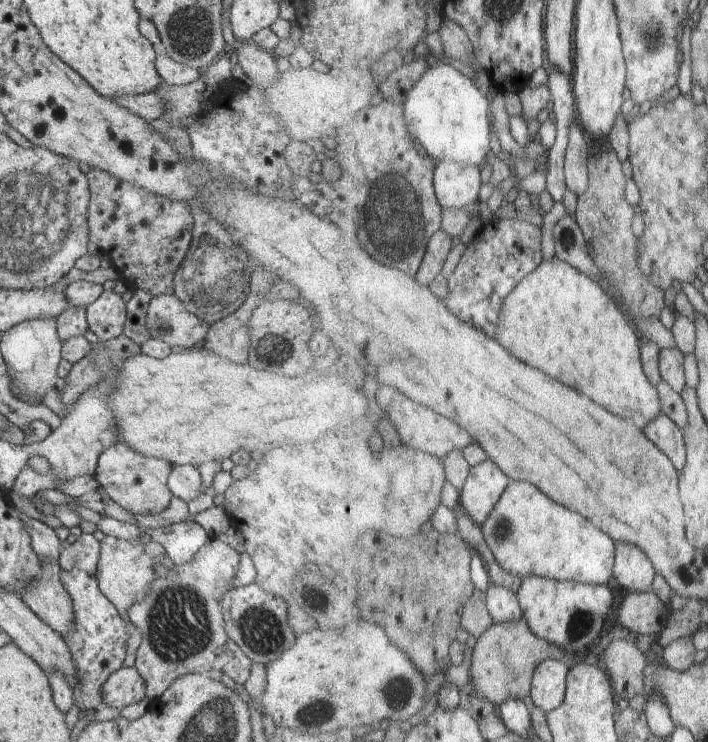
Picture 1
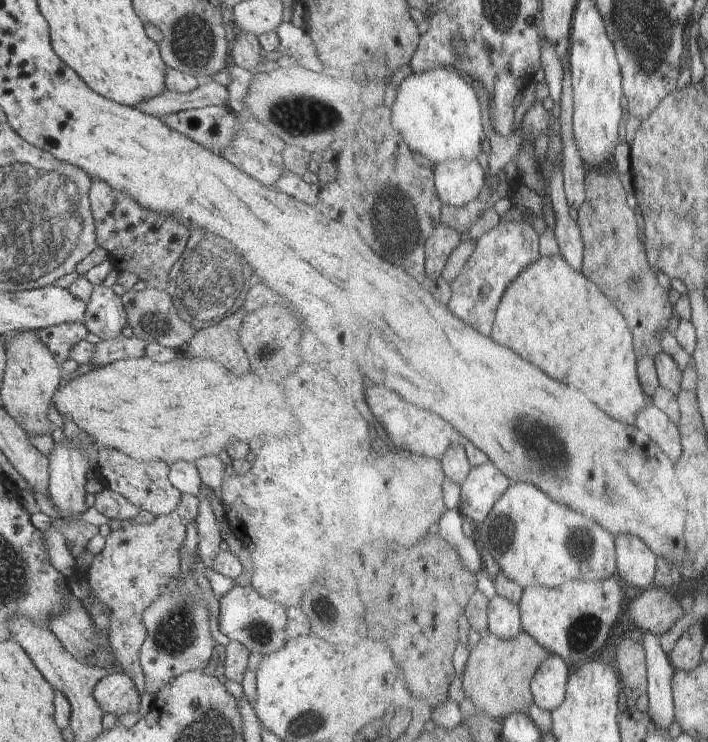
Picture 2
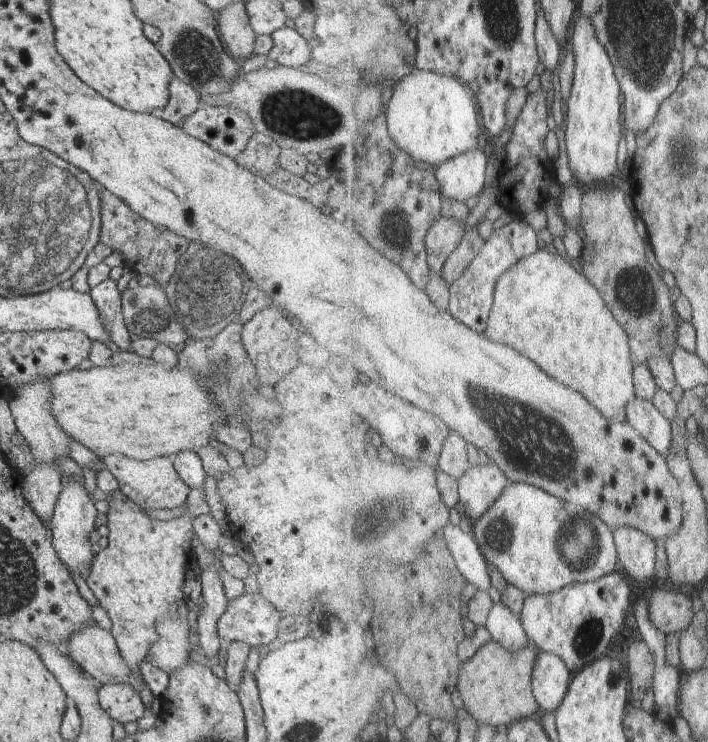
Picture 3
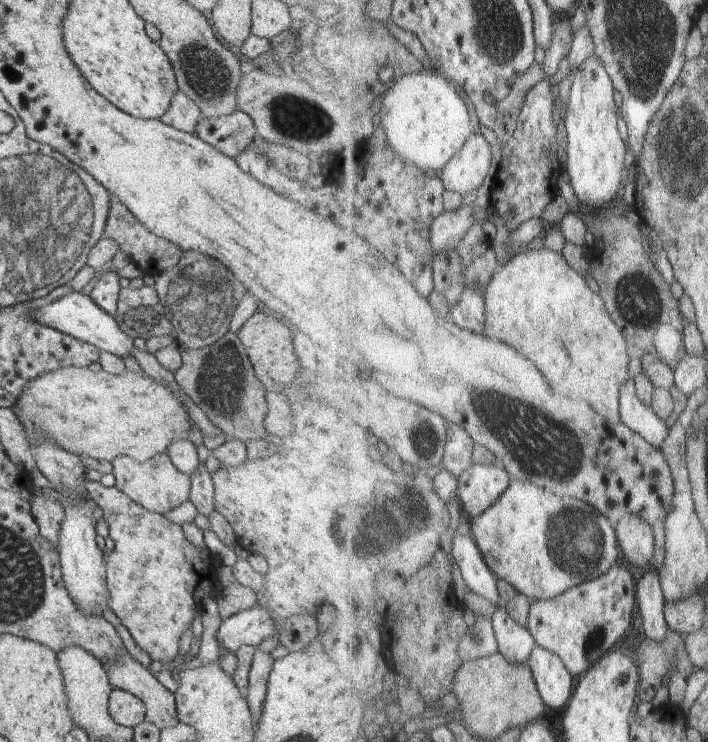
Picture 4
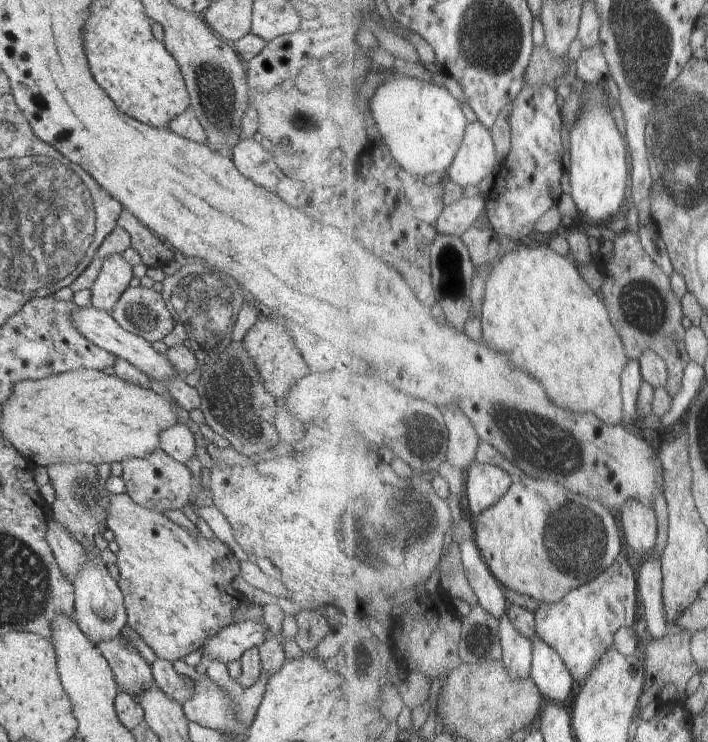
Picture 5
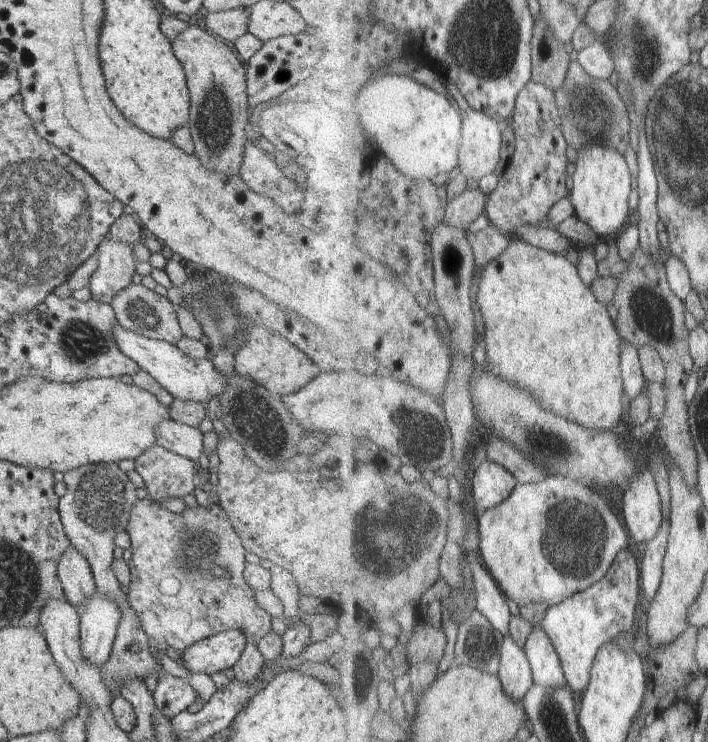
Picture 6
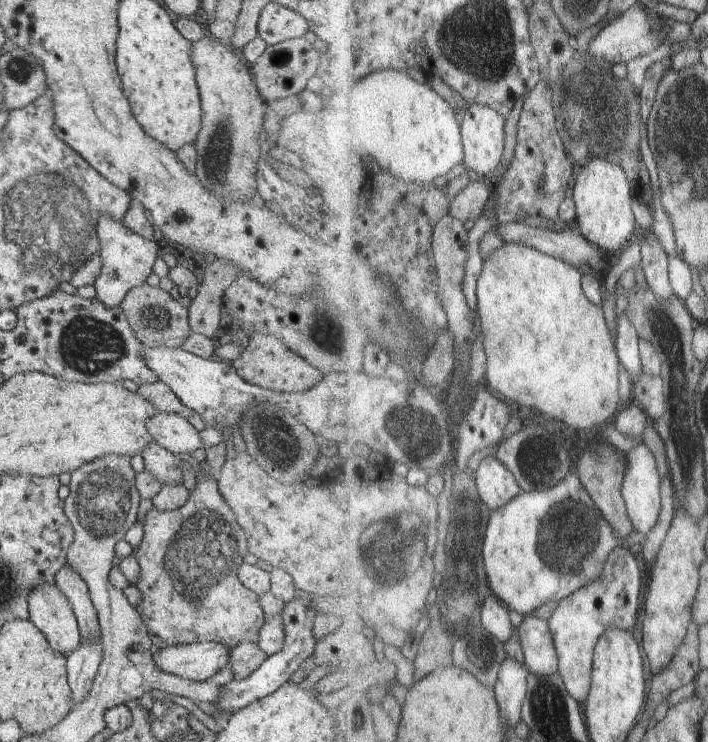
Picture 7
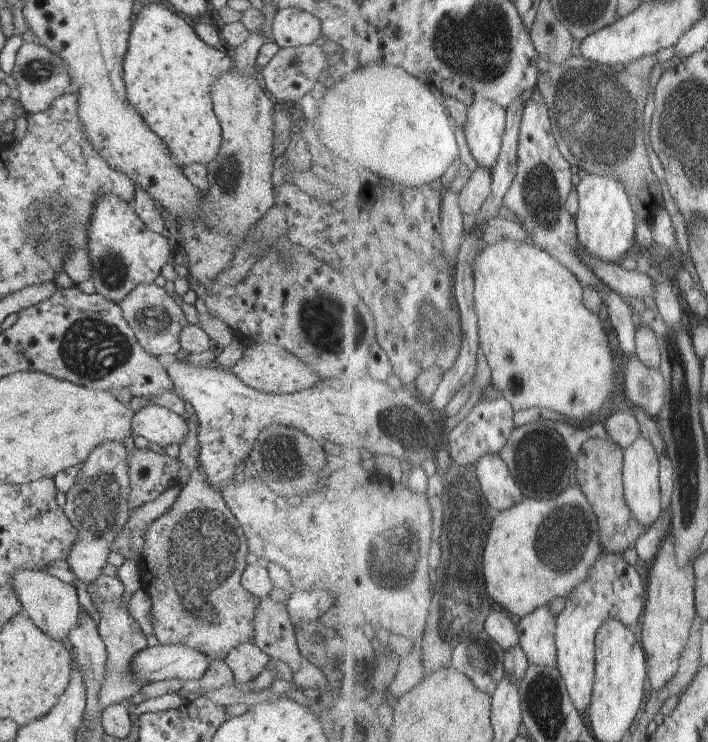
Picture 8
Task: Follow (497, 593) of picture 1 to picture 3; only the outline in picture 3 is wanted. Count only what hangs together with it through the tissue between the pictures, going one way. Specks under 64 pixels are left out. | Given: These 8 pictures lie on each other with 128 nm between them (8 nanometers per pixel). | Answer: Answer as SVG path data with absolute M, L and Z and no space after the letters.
M503 602L496 604L488 617L486 628L493 639L512 651L521 651L531 640L527 637L521 616Z

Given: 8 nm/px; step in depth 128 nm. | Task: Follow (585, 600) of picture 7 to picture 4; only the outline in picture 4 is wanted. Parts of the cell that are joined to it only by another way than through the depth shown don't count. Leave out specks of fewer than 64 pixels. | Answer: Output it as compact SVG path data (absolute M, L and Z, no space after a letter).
M617 562L607 574L570 588L565 594L553 600L534 600L528 629L533 633L539 645L561 655L569 670L579 679L600 658L610 653L611 648L619 640L624 639L625 632L630 630L629 626L633 624L633 602L637 602L638 599L638 592L635 592L635 588L638 588L638 584L635 584L633 574Z

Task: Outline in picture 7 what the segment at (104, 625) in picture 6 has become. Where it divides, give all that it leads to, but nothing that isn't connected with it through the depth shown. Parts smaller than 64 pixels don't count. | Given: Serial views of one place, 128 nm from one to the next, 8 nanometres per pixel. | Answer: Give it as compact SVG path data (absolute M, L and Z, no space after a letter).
M102 641L80 644L66 657L66 679L69 685L69 706L79 704L91 688L103 654Z

